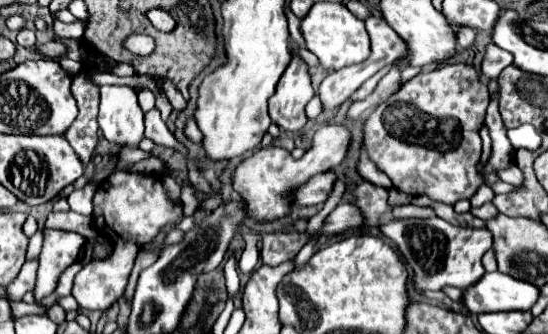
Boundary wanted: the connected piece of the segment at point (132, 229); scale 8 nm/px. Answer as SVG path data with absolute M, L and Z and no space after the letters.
M119 173L107 177L95 193L93 199L95 211L93 221L101 235L105 235L113 245L113 253L107 261L95 261L87 263L75 277L73 285L73 297L83 309L109 309L125 291L129 273L133 269L137 253L143 245L151 243L165 225L179 225L183 219L183 203L169 199L163 179L155 175L143 177L143 175L131 175L131 173Z

